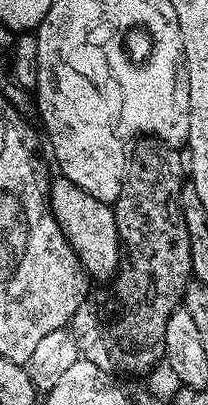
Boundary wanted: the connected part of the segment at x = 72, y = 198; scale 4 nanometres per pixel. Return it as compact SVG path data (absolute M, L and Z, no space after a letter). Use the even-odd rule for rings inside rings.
M57 177L49 184L49 204L53 210L55 221L65 235L65 240L79 257L86 275L90 280L112 280L118 271L118 263L123 254L123 246L116 231L116 221L113 208L108 203L91 197L79 185L70 179Z

